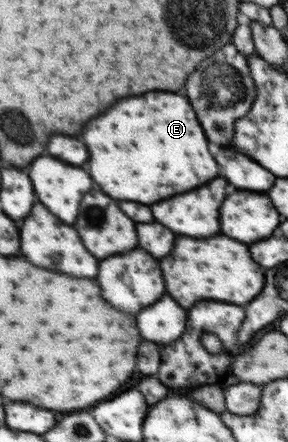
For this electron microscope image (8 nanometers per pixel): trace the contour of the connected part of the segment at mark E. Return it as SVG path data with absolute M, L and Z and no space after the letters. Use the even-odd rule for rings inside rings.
M147 92L135 98L123 98L101 118L95 118L83 130L83 142L55 136L47 150L65 162L85 164L105 194L117 200L155 204L163 198L193 190L217 178L217 164L207 150L207 138L187 98L173 92Z

